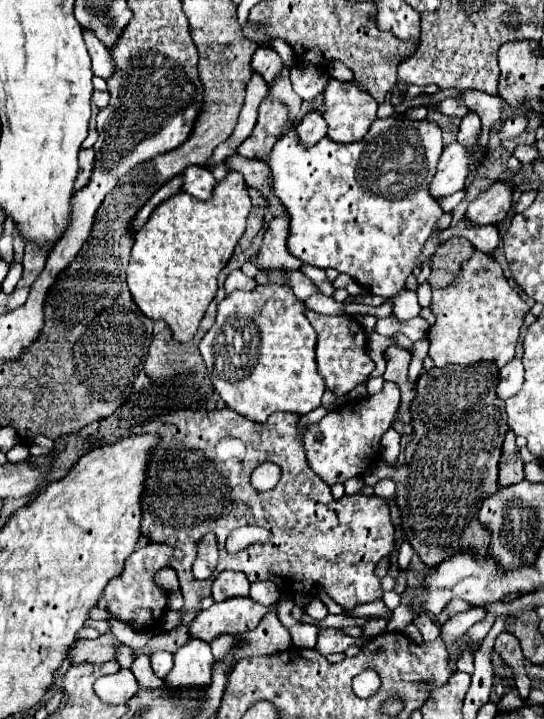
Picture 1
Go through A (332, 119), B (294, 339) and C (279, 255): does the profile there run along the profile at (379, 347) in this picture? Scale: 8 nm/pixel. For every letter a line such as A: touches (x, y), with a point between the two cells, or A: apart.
A: apart
B: apart
C: apart

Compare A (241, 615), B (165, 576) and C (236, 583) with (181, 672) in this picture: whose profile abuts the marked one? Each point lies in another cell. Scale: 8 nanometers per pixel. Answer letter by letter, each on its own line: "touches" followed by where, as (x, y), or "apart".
A: touches (199, 640)
B: apart
C: apart

